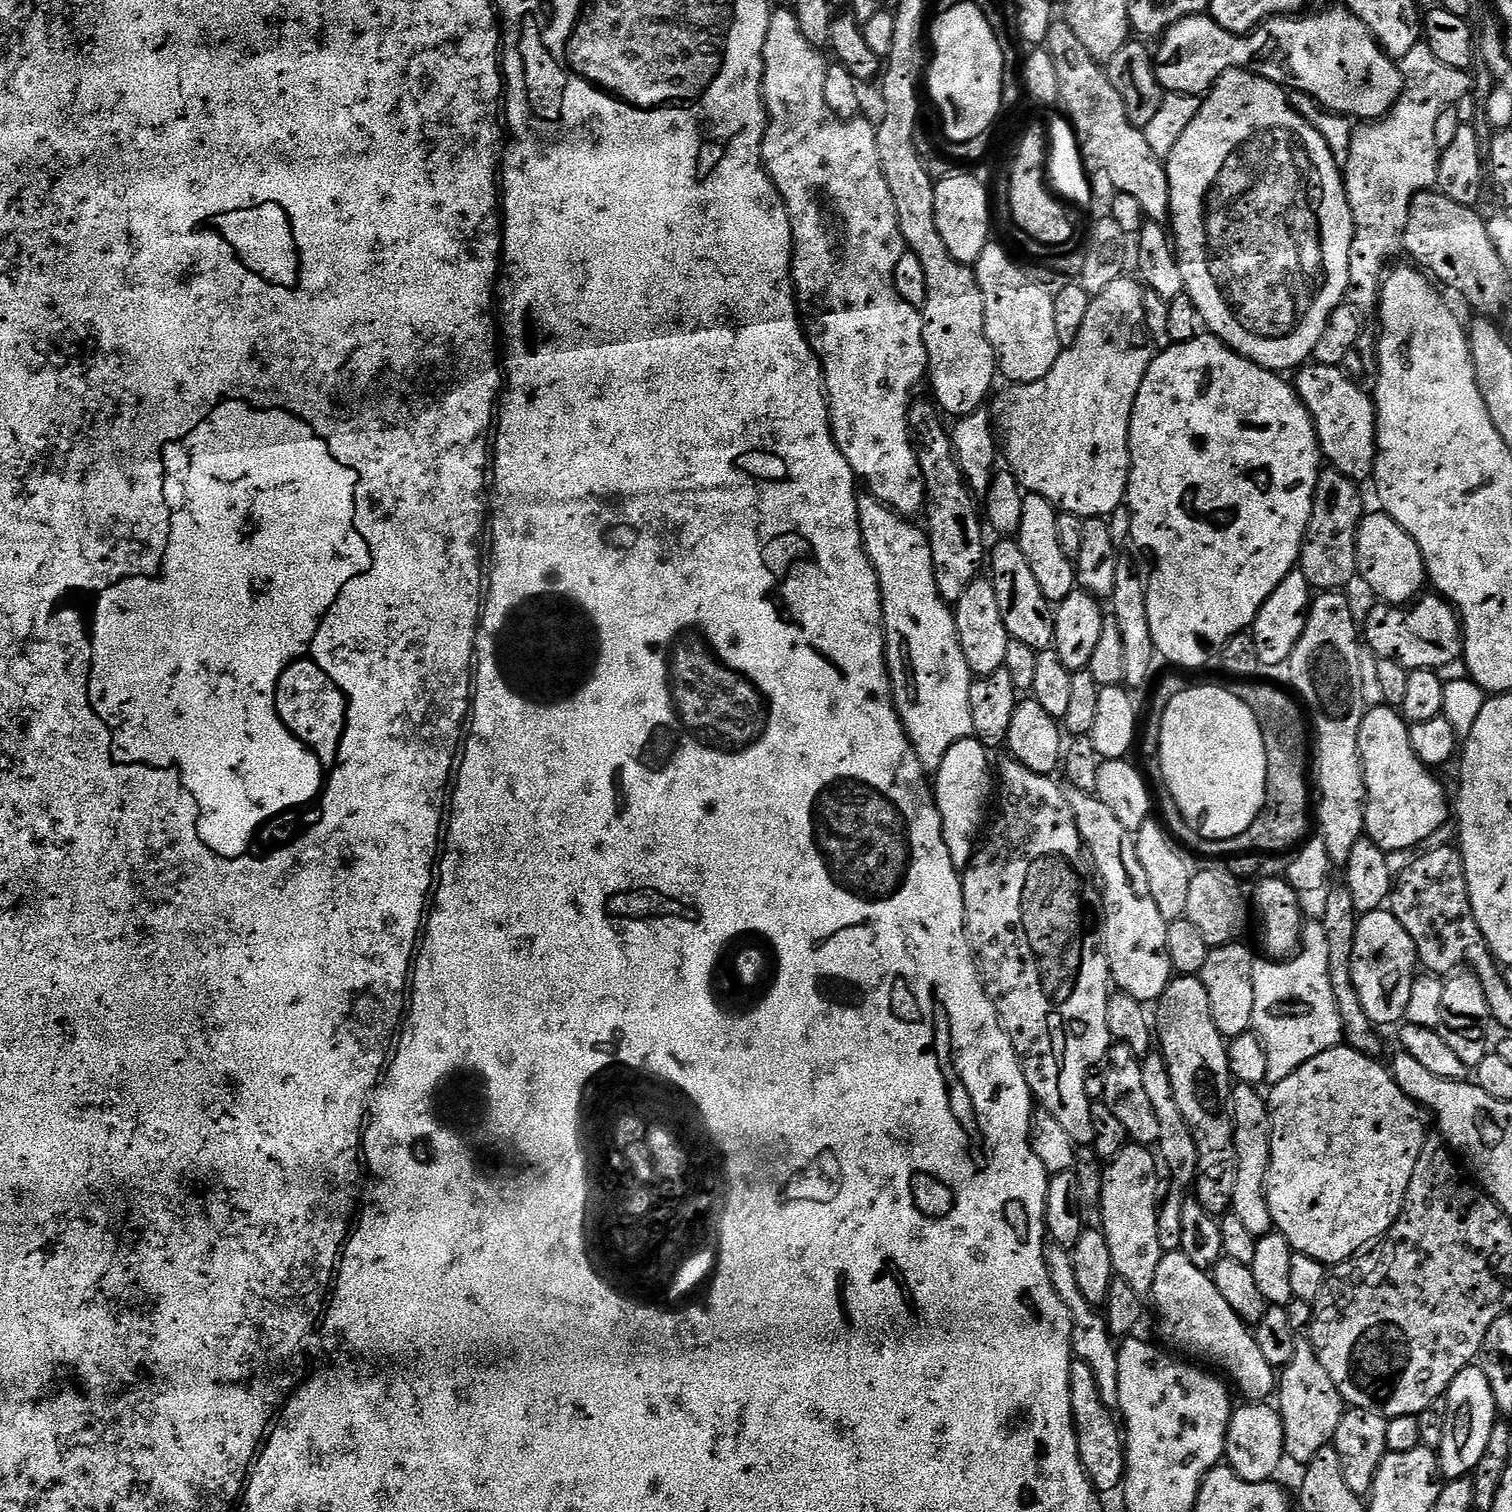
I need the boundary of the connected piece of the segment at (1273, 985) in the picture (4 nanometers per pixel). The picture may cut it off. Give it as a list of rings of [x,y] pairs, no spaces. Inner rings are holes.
[[[1309,923],[1302,943],[1291,958],[1254,959],[1254,1014],[1252,1028],[1266,1050],[1266,1081],[1269,1085],[1290,1078],[1310,1058],[1341,1043],[1344,1027],[1332,989],[1330,946],[1323,923]]]

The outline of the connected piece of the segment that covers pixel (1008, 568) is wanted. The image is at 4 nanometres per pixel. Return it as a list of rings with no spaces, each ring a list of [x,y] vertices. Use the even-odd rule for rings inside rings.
[[[1000,538],[990,548],[990,579],[994,586],[994,594],[998,594],[998,610],[1002,610],[1002,622],[1006,622],[1009,637],[1018,642],[1026,642],[1035,652],[1044,652],[1054,644],[1054,612],[1050,602],[1042,594],[1042,586],[1038,586],[1038,578],[1034,578],[1034,570],[1030,570],[1030,562],[1026,562],[1026,554],[1022,554],[1019,539]]]

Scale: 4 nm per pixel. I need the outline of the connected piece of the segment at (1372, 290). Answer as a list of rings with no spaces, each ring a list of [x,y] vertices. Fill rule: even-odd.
[[[1427,42],[1416,44],[1414,50],[1410,50],[1410,54],[1406,54],[1403,60],[1399,61],[1398,67],[1400,75],[1404,78],[1404,89],[1400,92],[1398,102],[1380,119],[1360,122],[1353,127],[1350,158],[1342,165],[1346,198],[1350,202],[1350,214],[1354,218],[1346,300],[1364,318],[1377,315],[1380,286],[1389,267],[1388,259],[1401,255],[1410,202],[1420,192],[1436,188],[1440,152],[1434,142],[1434,126],[1438,123],[1442,110],[1459,105],[1459,100],[1464,95],[1468,96],[1470,92],[1469,73],[1465,69],[1442,62],[1432,53],[1432,46]]]

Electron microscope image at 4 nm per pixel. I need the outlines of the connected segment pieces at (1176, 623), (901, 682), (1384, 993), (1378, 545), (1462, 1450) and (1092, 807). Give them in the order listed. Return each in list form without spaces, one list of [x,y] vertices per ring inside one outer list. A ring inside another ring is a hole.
[[[1211,334],[1194,338],[1190,342],[1169,344],[1152,357],[1142,386],[1138,386],[1138,398],[1134,398],[1134,410],[1128,435],[1128,449],[1132,455],[1132,469],[1128,472],[1126,507],[1132,515],[1131,539],[1145,548],[1156,559],[1156,573],[1147,577],[1146,611],[1153,635],[1155,651],[1180,668],[1200,668],[1208,659],[1215,657],[1230,638],[1240,632],[1248,632],[1256,621],[1258,610],[1278,590],[1278,582],[1286,578],[1300,563],[1300,551],[1304,535],[1312,517],[1318,478],[1322,471],[1320,440],[1308,406],[1300,399],[1299,392],[1283,375],[1258,366],[1253,360],[1240,356]]]
[[[871,494],[861,495],[859,501],[864,551],[872,559],[880,579],[884,650],[888,658],[888,675],[892,677],[892,698],[925,773],[935,774],[942,766],[942,758],[946,758],[946,750],[950,750],[954,742],[969,739],[974,733],[974,714],[970,714],[970,686],[974,677],[966,662],[966,654],[962,654],[953,609],[939,594],[927,531],[923,527],[915,528],[911,519],[893,512]]]
[[[1390,910],[1366,912],[1357,919],[1352,951],[1352,981],[1370,1022],[1399,1025],[1408,1015],[1410,990],[1418,975],[1414,938]],[[1400,1020],[1400,1021],[1399,1021]]]
[[[1376,510],[1373,516],[1372,513],[1365,515],[1360,522],[1356,539],[1356,567],[1358,574],[1370,582],[1374,594],[1383,603],[1393,606],[1413,603],[1429,583],[1428,566],[1414,538],[1410,538],[1410,534],[1406,534],[1406,530],[1402,530],[1402,526],[1398,526],[1398,522],[1382,510]]]
[[[1469,1366],[1461,1370],[1458,1378],[1448,1387],[1446,1401],[1452,1411],[1448,1420],[1448,1433],[1438,1447],[1438,1455],[1442,1461],[1442,1472],[1448,1480],[1458,1480],[1476,1471],[1478,1462],[1482,1462],[1482,1454],[1486,1454],[1486,1446],[1490,1446],[1490,1434],[1494,1434],[1494,1426],[1498,1422],[1494,1390],[1483,1367]]]
[[[1069,787],[1066,795],[1074,810],[1080,839],[1090,853],[1091,863],[1092,860],[1096,863],[1096,872],[1104,883],[1102,951],[1108,960],[1112,984],[1130,998],[1155,1002],[1174,978],[1166,950],[1169,921],[1162,918],[1162,910],[1158,910],[1154,894],[1150,894],[1146,870],[1142,870],[1142,862],[1138,862],[1136,837],[1126,826],[1122,826],[1122,822],[1118,822],[1118,818],[1114,818],[1110,806],[1106,806],[1099,796],[1074,787]]]

